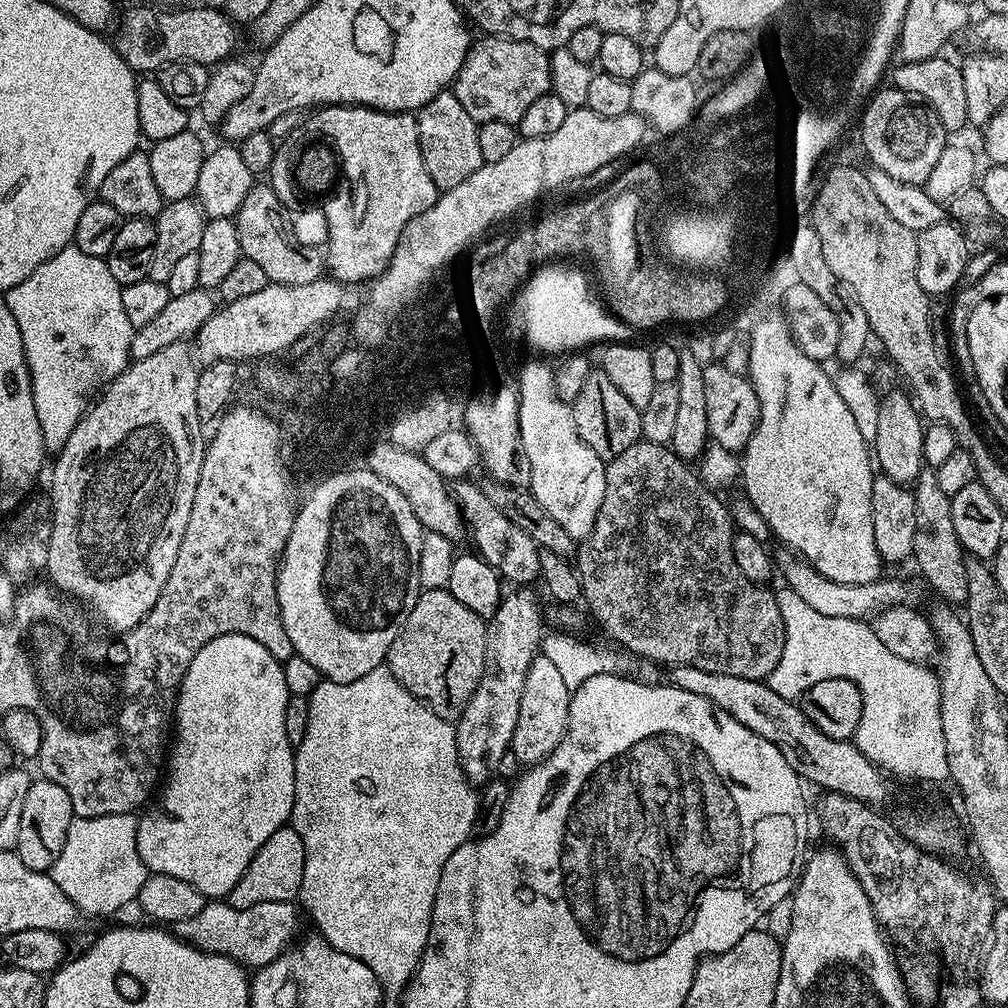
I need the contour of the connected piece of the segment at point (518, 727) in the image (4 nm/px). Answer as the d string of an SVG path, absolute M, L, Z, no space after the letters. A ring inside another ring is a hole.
M537 654L530 662L530 670L526 672L526 686L522 686L522 706L518 706L518 722L514 726L514 734L510 741L510 749L518 756L522 766L535 766L554 751L568 733L568 719L571 712L572 692L568 690L560 671L550 658Z

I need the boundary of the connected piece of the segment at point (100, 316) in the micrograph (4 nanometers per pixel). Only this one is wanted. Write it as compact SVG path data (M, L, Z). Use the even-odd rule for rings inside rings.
M69 246L58 250L54 258L42 262L30 278L3 293L2 298L8 303L10 314L14 314L14 322L18 322L18 330L22 330L22 346L32 379L34 410L38 414L45 453L59 454L62 446L66 446L66 438L74 434L74 426L78 426L97 393L122 375L130 363L134 329L122 306L121 287L114 274L110 274L107 259Z

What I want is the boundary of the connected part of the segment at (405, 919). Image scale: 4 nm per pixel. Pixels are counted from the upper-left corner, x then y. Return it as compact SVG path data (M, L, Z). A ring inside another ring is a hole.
M387 666L370 670L370 674L345 684L321 679L318 687L308 697L308 705L310 706L310 723L306 726L306 738L302 738L302 742L294 748L296 758L294 806L290 821L290 827L298 834L298 838L302 838L302 846L306 850L306 866L302 870L302 886L298 900L302 908L302 903L304 903L303 911L306 916L306 911L308 911L309 918L316 923L315 931L323 936L326 942L330 942L330 946L342 950L342 954L350 954L366 962L366 966L374 970L381 989L385 993L400 994L415 976L424 947L428 945L434 898L438 894L438 882L442 878L442 870L450 854L454 854L458 846L467 844L473 835L481 797L477 789L466 778L460 765L455 723L443 720L441 716L434 714L434 710L427 708L421 700L414 698L414 694L404 689Z

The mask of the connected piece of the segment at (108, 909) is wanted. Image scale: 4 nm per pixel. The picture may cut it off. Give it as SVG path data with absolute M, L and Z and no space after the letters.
M131 812L98 818L78 816L70 822L66 846L62 846L62 854L54 862L50 875L85 917L108 916L139 897L142 882L146 882L150 873L138 854L137 823Z

